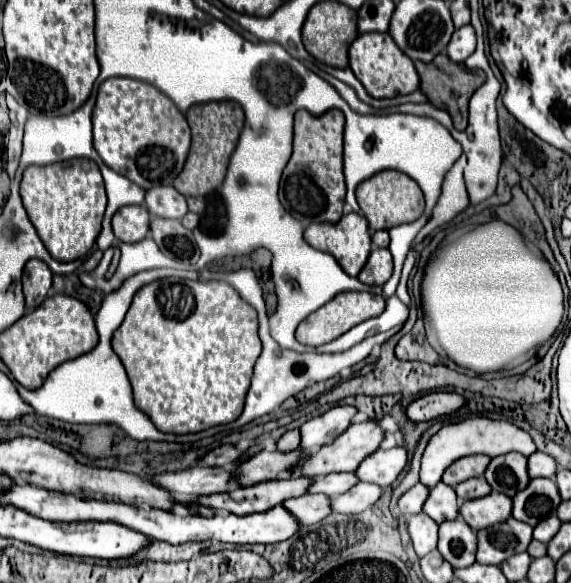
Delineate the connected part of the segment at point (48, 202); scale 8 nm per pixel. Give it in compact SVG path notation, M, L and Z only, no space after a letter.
M73 158L49 166L29 166L21 180L21 198L29 220L55 260L71 262L85 258L95 246L101 232L107 196L103 176L93 160Z

